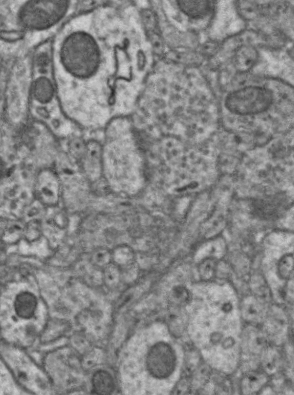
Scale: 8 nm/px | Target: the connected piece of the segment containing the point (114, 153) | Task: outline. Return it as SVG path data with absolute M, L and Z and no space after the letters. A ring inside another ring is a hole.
M115 117L105 128L105 141L102 145L102 177L108 183L110 192L121 196L136 197L144 190L148 179L146 160L131 117Z

